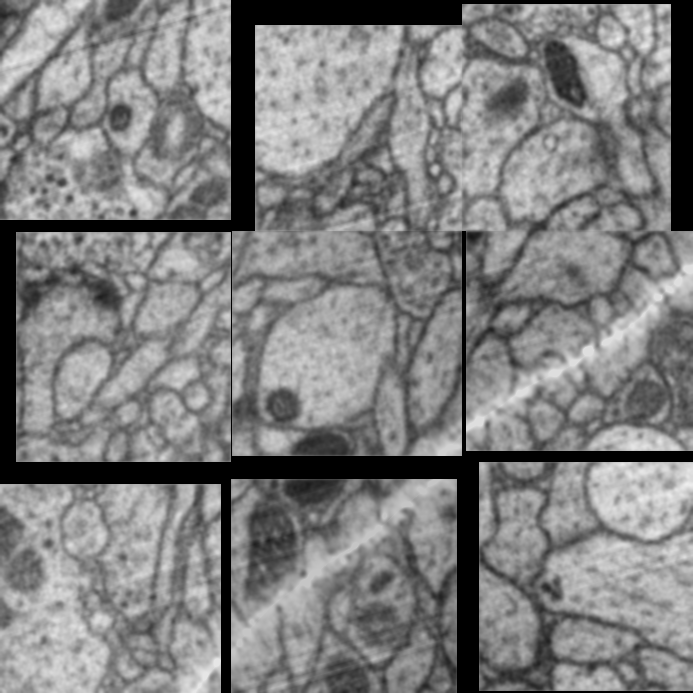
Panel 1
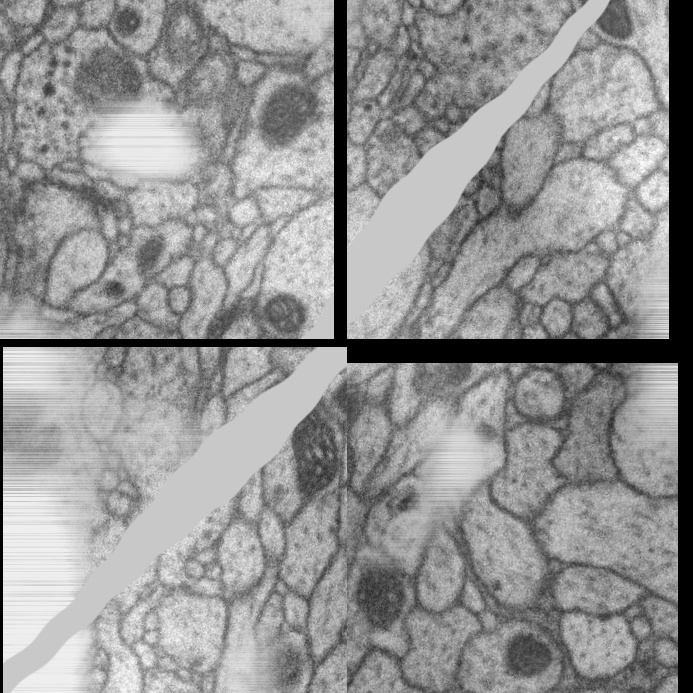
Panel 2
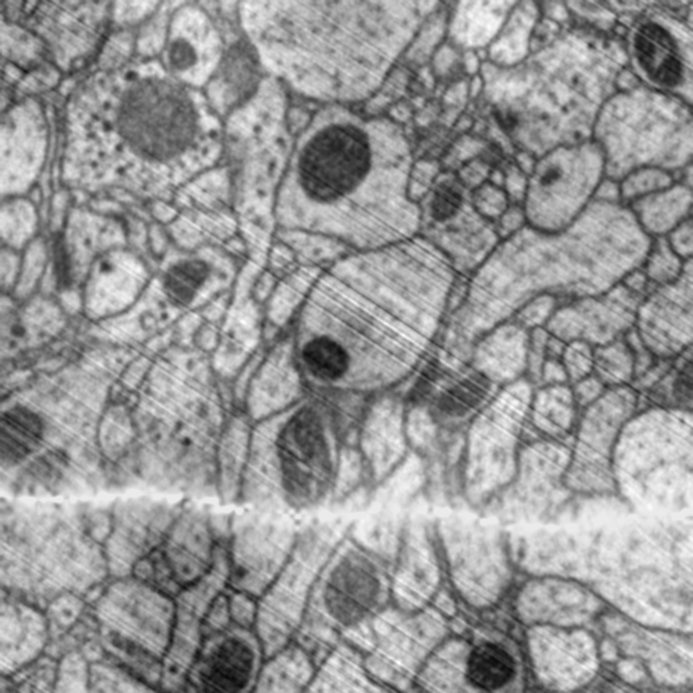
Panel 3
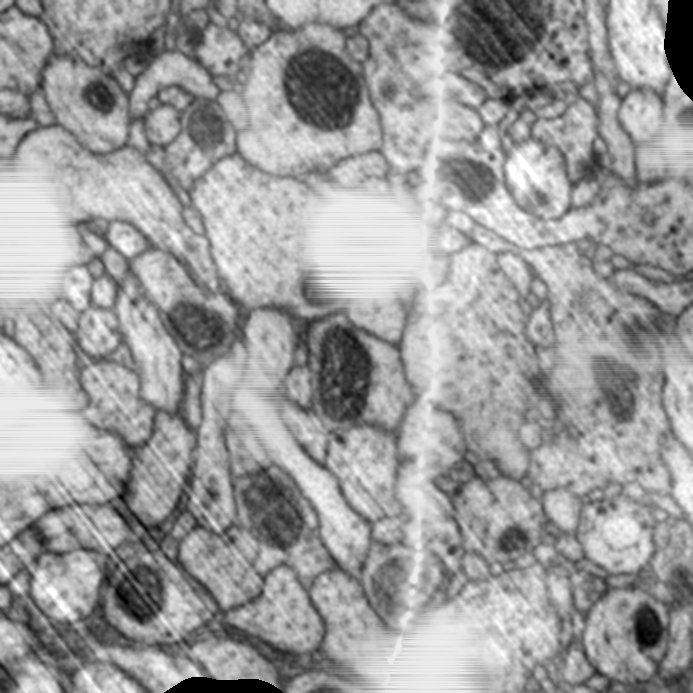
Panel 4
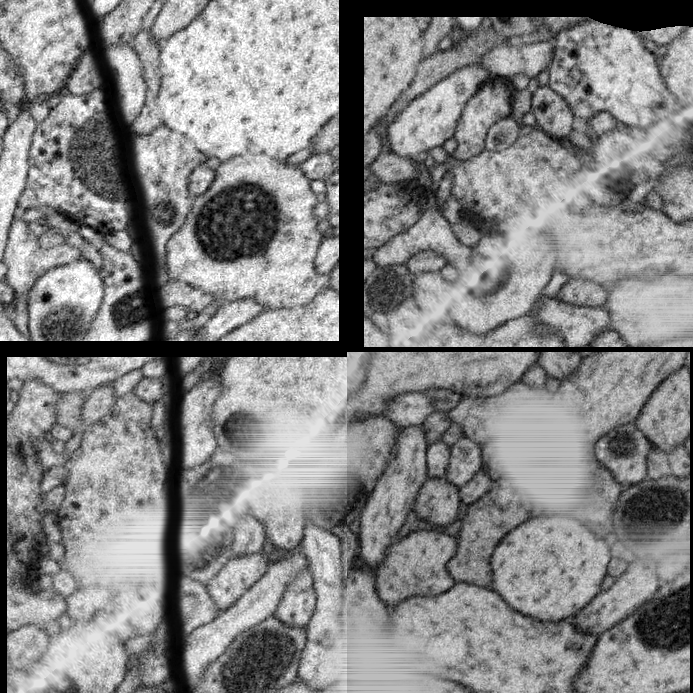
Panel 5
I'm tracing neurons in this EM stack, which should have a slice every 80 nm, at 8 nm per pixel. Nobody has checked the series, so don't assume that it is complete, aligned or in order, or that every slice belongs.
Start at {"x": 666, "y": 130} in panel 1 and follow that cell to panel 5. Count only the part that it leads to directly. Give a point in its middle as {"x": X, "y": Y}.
{"x": 684, "y": 194}

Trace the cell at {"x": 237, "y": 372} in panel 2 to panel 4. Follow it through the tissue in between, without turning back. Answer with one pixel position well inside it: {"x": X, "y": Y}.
{"x": 374, "y": 306}

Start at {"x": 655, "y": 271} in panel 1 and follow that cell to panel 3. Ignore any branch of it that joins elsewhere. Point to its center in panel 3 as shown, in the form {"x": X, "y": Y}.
{"x": 686, "y": 241}

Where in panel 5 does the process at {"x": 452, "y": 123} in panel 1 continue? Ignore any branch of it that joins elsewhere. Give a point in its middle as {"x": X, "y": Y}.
{"x": 493, "y": 101}

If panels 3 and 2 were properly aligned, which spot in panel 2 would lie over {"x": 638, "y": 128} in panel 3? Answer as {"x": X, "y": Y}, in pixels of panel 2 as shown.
{"x": 598, "y": 82}

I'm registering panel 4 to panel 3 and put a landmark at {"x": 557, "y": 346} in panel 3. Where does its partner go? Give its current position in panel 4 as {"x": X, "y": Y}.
{"x": 96, "y": 271}

